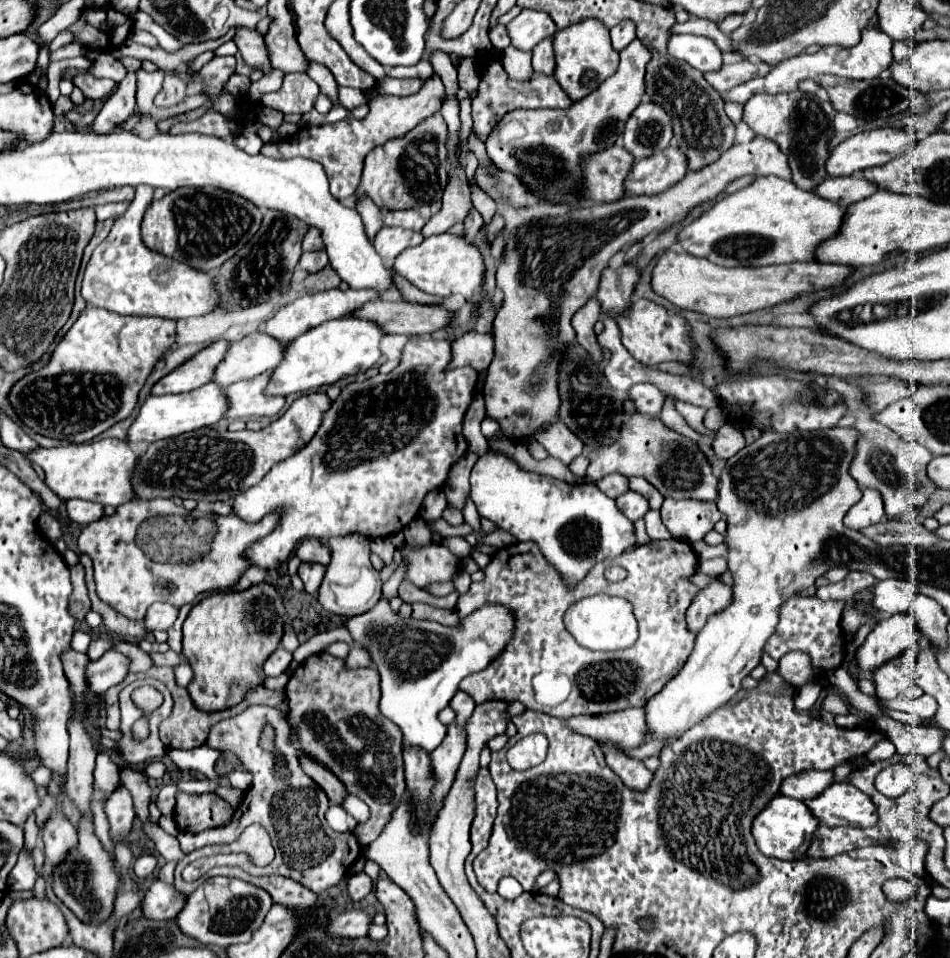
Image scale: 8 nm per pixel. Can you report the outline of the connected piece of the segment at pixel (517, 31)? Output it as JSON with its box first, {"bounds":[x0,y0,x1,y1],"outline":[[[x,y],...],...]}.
{"bounds":[509,9,557,51],"outline":[[[523,9],[509,25],[511,45],[521,51],[531,51],[537,43],[557,33],[553,19],[545,11],[531,11]]]}

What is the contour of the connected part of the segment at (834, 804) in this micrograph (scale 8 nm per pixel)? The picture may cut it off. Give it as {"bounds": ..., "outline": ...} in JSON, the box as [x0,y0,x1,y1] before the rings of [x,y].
{"bounds":[803,783,877,825],"outline":[[[833,783],[821,795],[803,801],[821,825],[875,825],[877,813],[871,799],[849,783]]]}

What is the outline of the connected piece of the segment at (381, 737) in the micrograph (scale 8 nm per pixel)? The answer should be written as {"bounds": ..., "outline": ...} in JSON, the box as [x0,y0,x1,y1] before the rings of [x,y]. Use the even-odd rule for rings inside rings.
{"bounds":[285,653,405,829],"outline":[[[317,653],[291,673],[285,695],[289,699],[287,719],[299,735],[303,755],[311,755],[311,759],[319,759],[323,767],[331,769],[331,773],[347,787],[351,795],[361,797],[369,805],[375,825],[381,825],[383,829],[387,819],[391,819],[395,805],[399,805],[405,797],[405,777],[401,757],[403,739],[399,739],[399,727],[395,727],[395,723],[391,723],[391,719],[385,715],[379,715],[379,671],[375,671],[375,667],[351,669],[345,667],[343,659],[337,659],[329,653]]]}

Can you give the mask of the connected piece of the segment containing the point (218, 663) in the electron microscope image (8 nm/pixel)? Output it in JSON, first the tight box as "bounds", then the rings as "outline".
{"bounds":[183,583,283,711],"outline":[[[269,583],[251,585],[245,591],[213,593],[193,605],[183,623],[183,655],[195,671],[187,689],[199,709],[221,711],[233,707],[251,687],[263,683],[261,665],[283,637],[283,617],[283,597]]]}

